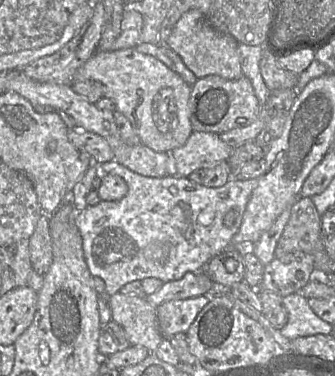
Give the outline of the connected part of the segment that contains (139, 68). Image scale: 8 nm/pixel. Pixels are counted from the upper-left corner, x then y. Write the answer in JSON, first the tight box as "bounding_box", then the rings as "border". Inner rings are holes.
{"bounding_box":[74,48,193,152],"border":[[[135,48],[114,51],[96,51],[75,73],[74,82],[96,81],[104,87],[104,97],[110,98],[131,123],[142,144],[156,152],[171,152],[183,146],[193,133],[190,121],[189,99],[192,86],[175,71],[156,58],[138,52]]]}

